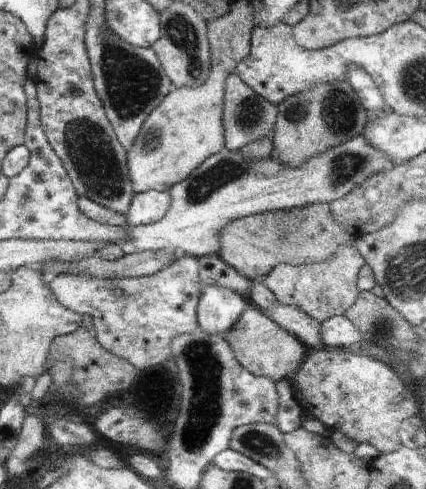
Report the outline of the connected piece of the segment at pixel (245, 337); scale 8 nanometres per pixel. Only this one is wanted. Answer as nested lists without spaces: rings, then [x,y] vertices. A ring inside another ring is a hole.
[[[251,306],[253,311],[250,313],[250,320],[256,322],[254,328],[258,330],[248,330],[248,314],[245,312],[240,315],[236,324],[223,336],[231,346],[236,360],[252,374],[260,374],[266,378],[278,382],[280,379],[288,378],[292,372],[295,372],[306,358],[310,348],[304,346],[293,335],[280,330],[280,326],[261,312]]]

